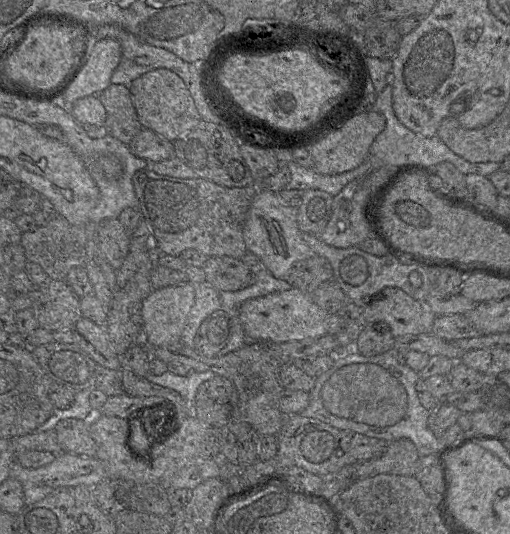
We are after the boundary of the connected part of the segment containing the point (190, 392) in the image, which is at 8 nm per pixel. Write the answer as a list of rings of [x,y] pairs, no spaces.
[[[166,371],[161,375],[153,375],[149,373],[146,378],[155,384],[177,391],[189,402],[192,412],[192,401],[196,396],[198,387],[201,383],[211,379],[215,375],[216,374],[212,371],[193,371],[190,375],[180,376],[170,371]]]

